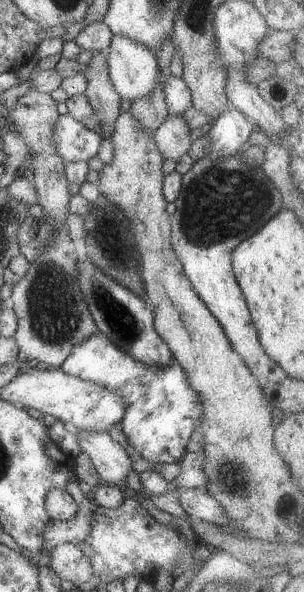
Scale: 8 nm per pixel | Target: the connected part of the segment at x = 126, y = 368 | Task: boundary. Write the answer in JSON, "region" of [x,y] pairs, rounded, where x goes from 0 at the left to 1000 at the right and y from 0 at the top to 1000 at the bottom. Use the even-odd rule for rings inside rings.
{"region":[[[332,561],[250,581],[197,623],[362,657],[408,679],[414,694],[395,709],[398,726],[424,750],[503,785],[586,780],[664,709],[671,689],[658,666],[622,649],[609,627],[576,606],[539,620],[490,618],[401,593]]]}

